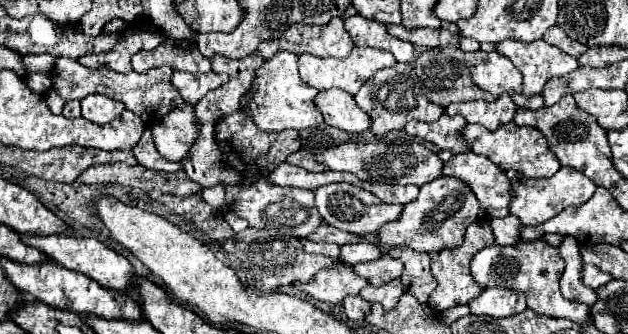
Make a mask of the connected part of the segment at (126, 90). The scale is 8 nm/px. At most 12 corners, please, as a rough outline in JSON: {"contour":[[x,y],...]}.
{"contour":[[60,57],[50,73],[64,99],[118,99],[146,125],[182,105],[172,69],[114,73]]}

